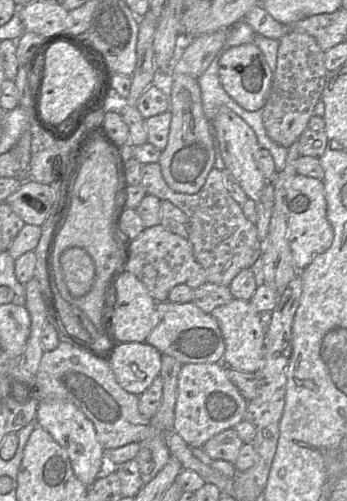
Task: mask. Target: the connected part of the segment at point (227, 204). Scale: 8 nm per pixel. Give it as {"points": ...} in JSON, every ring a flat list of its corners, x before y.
{"points":[[158,162,141,166,141,185,146,193,160,200,168,200,187,216,188,240,192,245,195,260,205,271,207,282,229,286,243,269,251,268,261,255,261,241,256,225,243,214,239,205,227,191,222,171,213,167,202,188,195,194,174,191,163,178]]}

